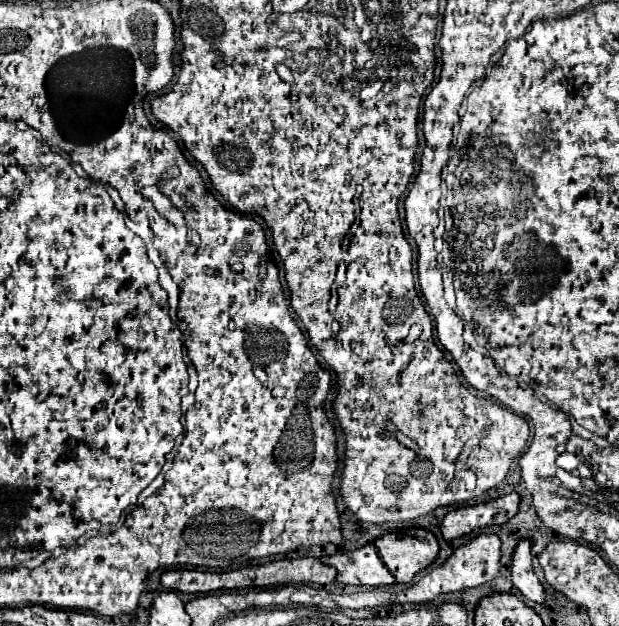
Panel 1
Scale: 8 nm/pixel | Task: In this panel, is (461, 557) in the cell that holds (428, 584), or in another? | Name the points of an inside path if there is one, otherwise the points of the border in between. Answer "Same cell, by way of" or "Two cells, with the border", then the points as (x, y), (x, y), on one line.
Same cell, by way of (429, 585), (447, 568)

